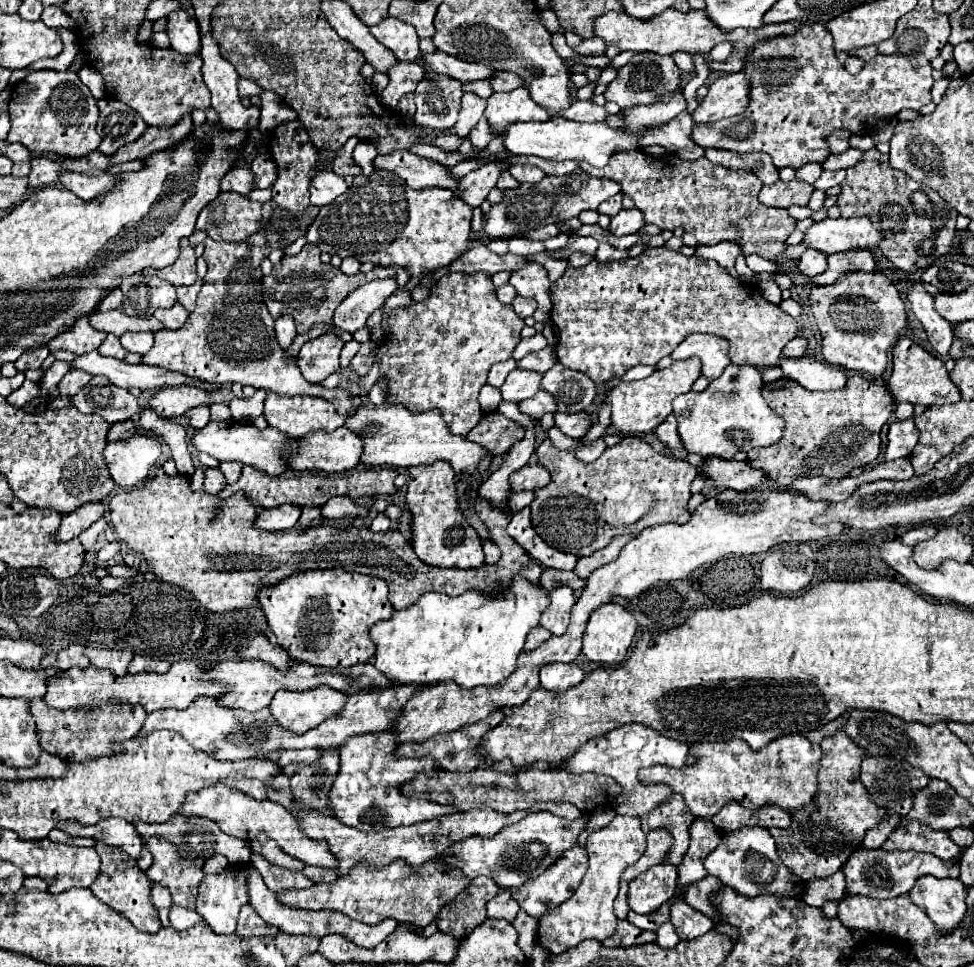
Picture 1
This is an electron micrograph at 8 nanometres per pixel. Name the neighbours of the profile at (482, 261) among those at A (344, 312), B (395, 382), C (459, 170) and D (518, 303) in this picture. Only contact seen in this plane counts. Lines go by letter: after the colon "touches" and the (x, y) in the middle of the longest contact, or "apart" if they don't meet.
A: apart
B: touches (470, 274)
C: apart
D: apart

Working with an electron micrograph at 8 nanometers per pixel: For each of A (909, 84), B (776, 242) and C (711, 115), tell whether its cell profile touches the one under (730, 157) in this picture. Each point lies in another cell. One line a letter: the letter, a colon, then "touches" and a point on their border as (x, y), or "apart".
A: touches (747, 152)
B: touches (735, 169)
C: apart

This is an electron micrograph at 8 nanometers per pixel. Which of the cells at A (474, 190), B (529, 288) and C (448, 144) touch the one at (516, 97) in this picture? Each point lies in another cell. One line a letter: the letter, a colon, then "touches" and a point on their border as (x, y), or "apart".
A: apart
B: apart
C: apart

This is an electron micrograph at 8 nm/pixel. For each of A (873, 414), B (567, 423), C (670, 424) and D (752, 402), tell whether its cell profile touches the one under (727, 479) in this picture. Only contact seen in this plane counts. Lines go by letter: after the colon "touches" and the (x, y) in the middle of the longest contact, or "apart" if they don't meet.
A: touches (759, 468)
B: apart
C: apart
D: touches (719, 457)

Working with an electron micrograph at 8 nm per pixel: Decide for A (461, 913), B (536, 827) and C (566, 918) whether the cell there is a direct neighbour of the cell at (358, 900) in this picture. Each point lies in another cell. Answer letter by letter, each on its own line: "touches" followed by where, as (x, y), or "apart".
A: touches (452, 900)
B: touches (456, 866)
C: apart

